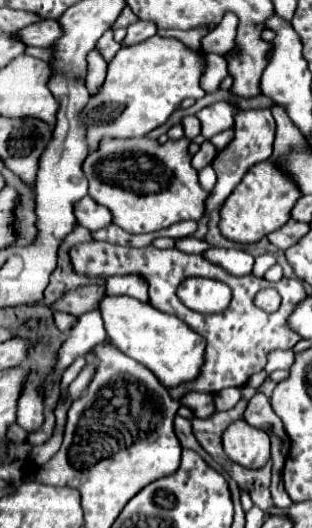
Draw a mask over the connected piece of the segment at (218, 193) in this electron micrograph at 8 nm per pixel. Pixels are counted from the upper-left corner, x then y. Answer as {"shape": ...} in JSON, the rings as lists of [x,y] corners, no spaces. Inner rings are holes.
{"shape":[[[258,109],[258,111],[240,111],[234,121],[234,139],[216,155],[212,167],[218,175],[216,187],[210,191],[206,203],[204,203],[204,215],[210,215],[214,209],[218,209],[226,197],[234,191],[234,187],[242,181],[242,177],[248,173],[250,167],[256,163],[262,163],[270,159],[272,155],[272,143],[274,143],[274,133],[276,133],[276,123],[270,113],[270,109]]]}

